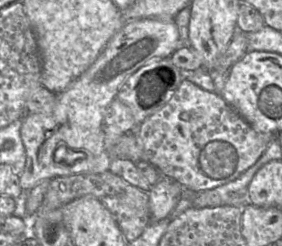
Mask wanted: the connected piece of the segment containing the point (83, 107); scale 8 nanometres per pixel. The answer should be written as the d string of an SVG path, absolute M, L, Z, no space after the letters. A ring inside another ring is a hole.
M140 18L127 21L109 39L93 64L64 91L56 93L56 103L51 113L32 114L22 122L20 135L26 162L19 174L21 189L30 191L41 181L54 177L109 171L110 157L104 147L103 132L105 109L130 74L150 61L170 57L180 45L174 20ZM60 147L71 149L78 159L70 165L56 162L54 153Z

